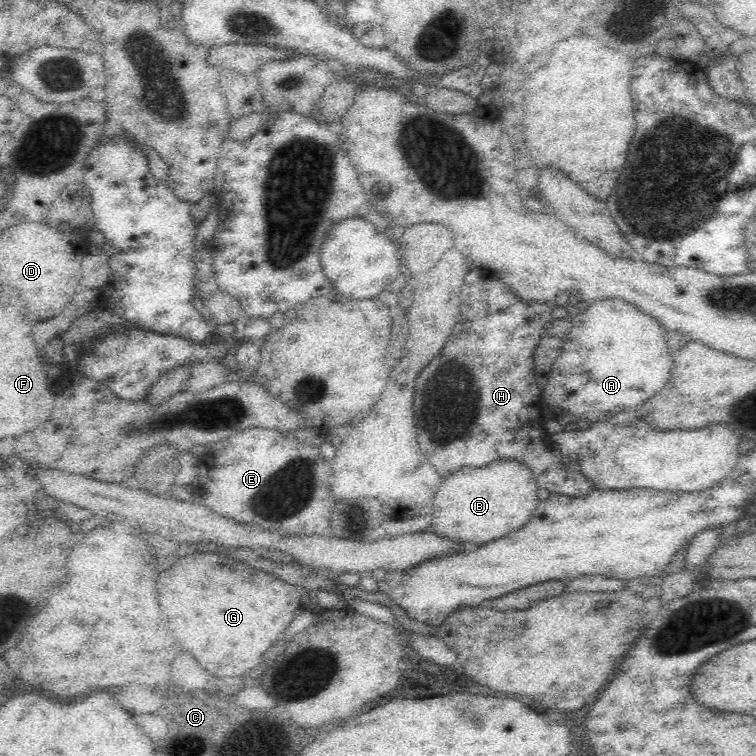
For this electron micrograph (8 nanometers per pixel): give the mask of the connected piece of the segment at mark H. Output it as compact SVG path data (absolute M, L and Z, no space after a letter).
M470 270L462 285L461 312L442 354L436 356L416 380L414 416L420 450L441 476L448 476L464 466L482 468L500 458L515 458L534 473L540 488L571 497L588 494L593 489L592 483L580 471L566 465L558 448L548 441L552 423L545 416L543 397L534 381L532 357L546 324L552 320L550 304L524 303L498 278Z

